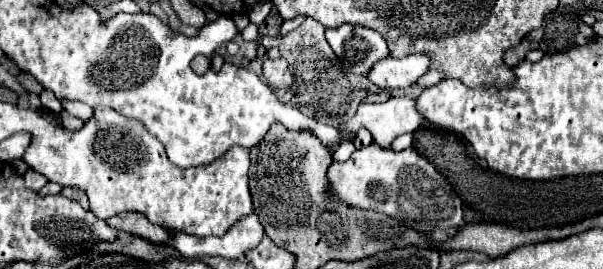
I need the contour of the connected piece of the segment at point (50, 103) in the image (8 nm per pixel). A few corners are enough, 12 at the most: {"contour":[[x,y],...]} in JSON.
{"contour":[[42,92],[42,106],[50,112],[62,112],[62,104],[52,92]]}

